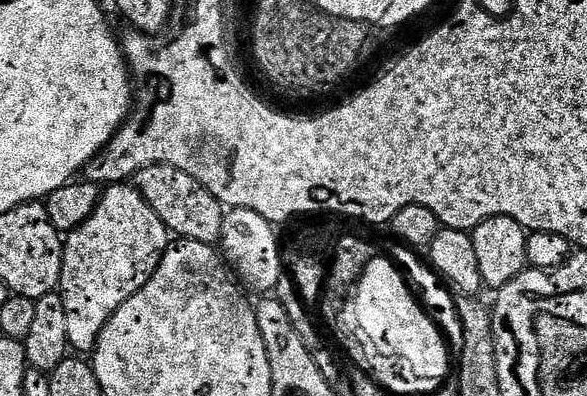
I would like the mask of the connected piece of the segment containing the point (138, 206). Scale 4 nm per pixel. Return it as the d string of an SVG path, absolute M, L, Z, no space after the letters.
M126 182L116 183L100 194L94 213L70 232L63 244L63 268L57 291L64 299L68 341L75 351L79 350L76 352L94 352L95 343L99 340L101 329L105 329L109 317L113 317L113 313L117 313L119 306L129 297L133 297L137 289L146 285L149 277L159 268L161 257L167 252L168 246L167 226L161 221L161 217L157 217L157 213L153 213L153 209L135 186Z

